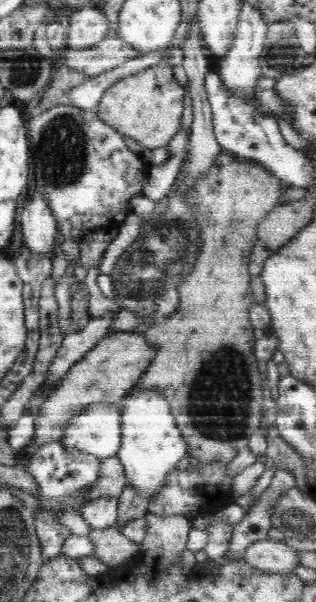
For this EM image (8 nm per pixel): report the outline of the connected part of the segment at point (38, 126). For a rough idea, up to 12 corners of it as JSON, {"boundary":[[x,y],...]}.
{"boundary":[[95,109],[29,121],[63,238],[124,222],[147,170]]}

